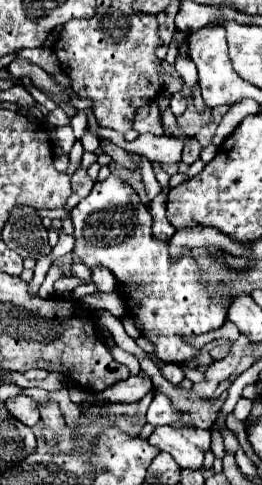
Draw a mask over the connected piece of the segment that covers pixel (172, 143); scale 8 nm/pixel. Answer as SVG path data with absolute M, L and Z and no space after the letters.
M87 109L88 123L93 131L100 136L110 139L114 144L128 153L138 153L148 157L150 161L158 163L178 163L182 157L184 141L178 137L154 137L154 135L140 135L136 141L128 142L120 132L100 127L94 117L92 109Z

